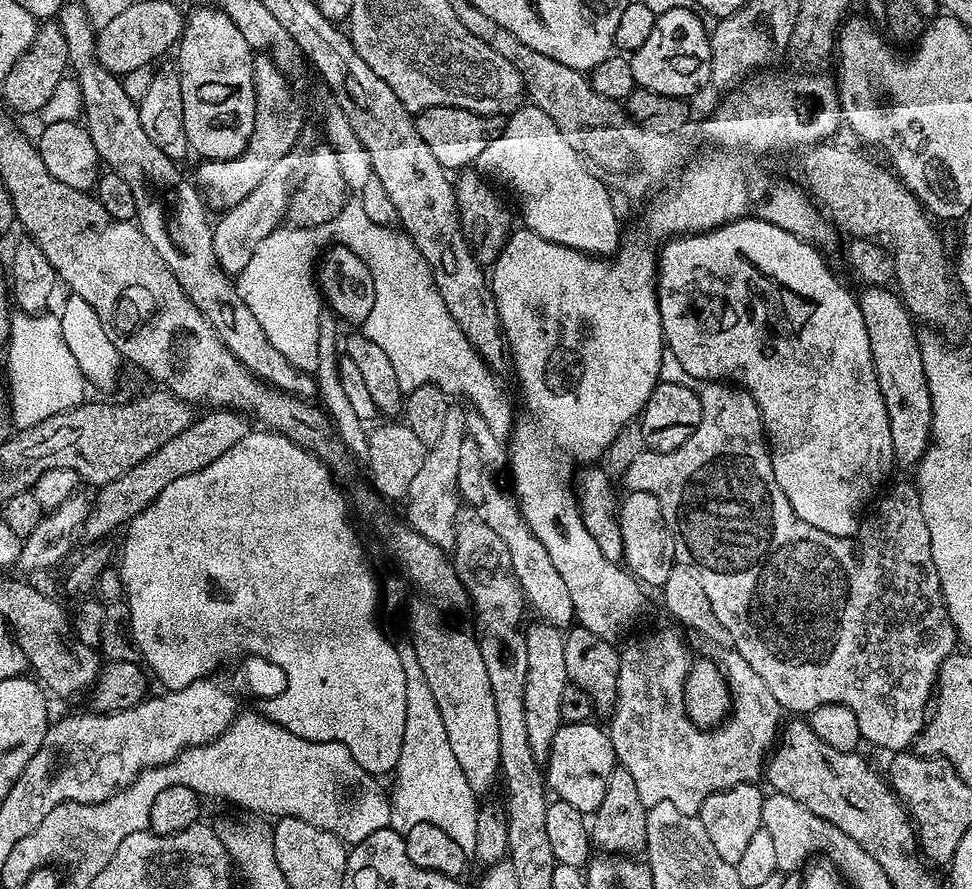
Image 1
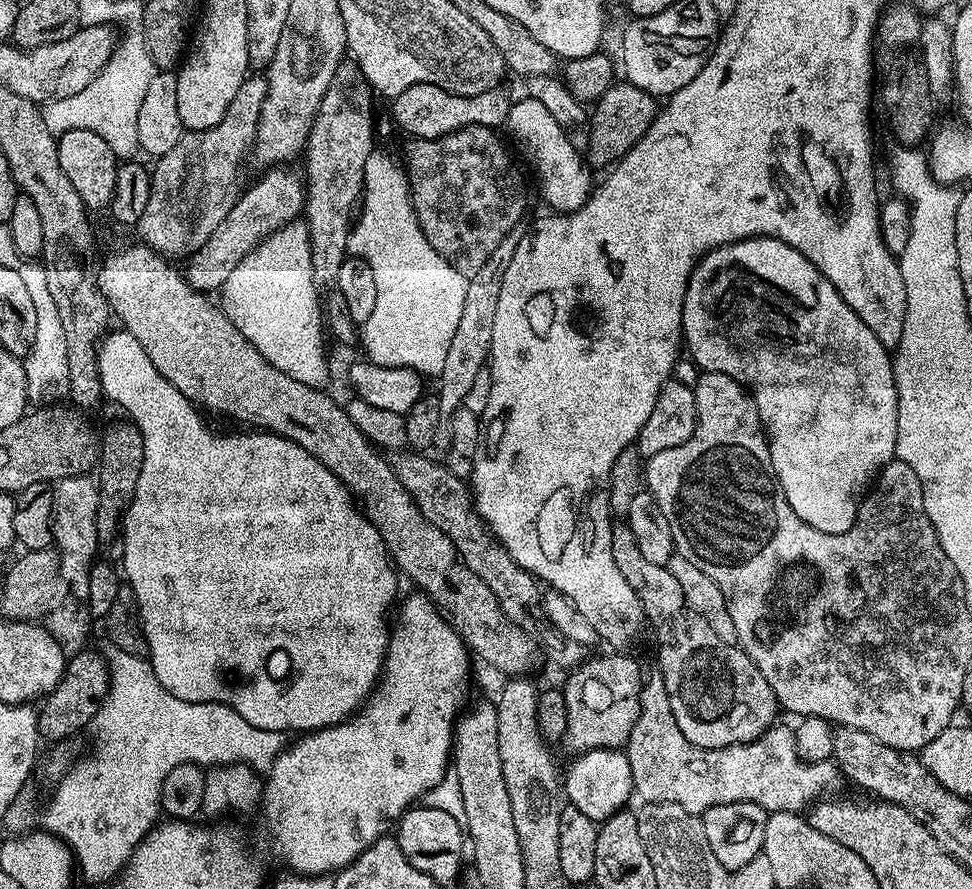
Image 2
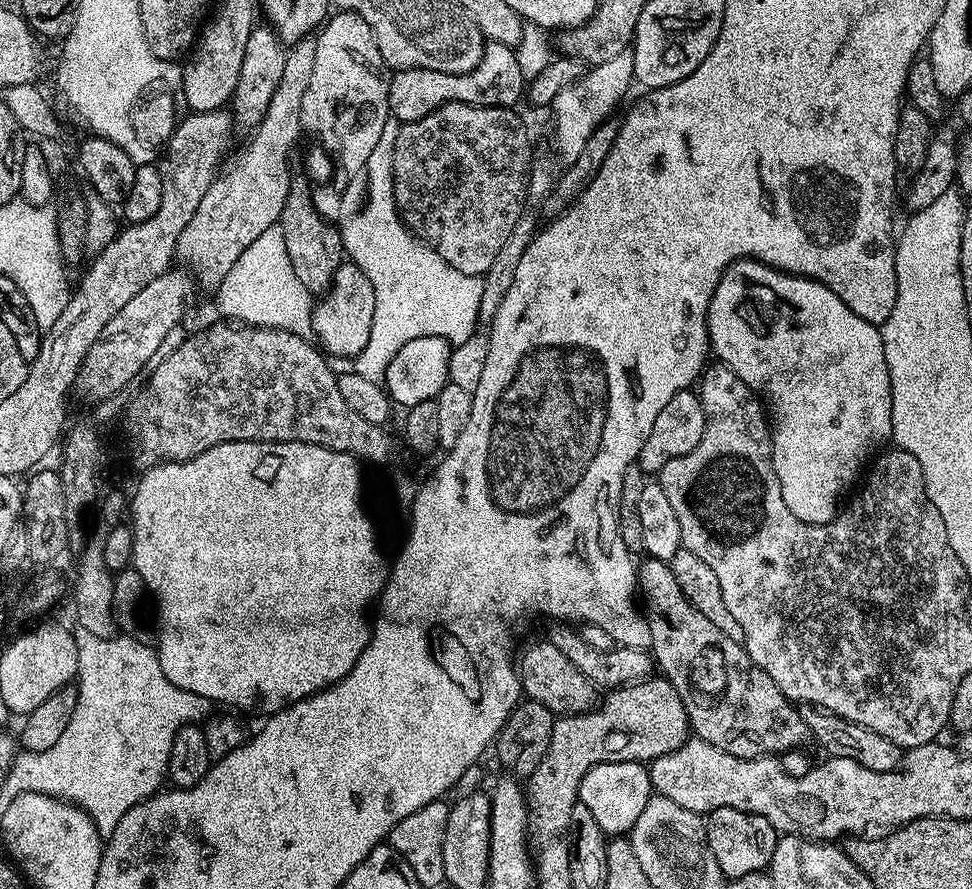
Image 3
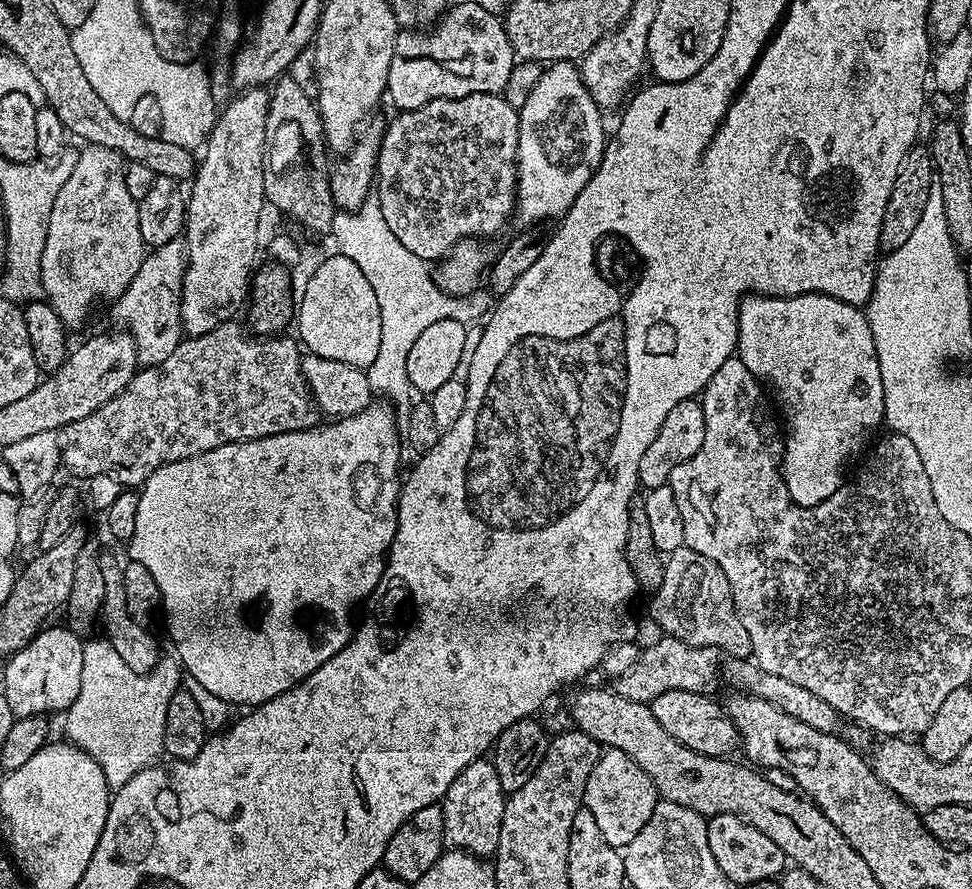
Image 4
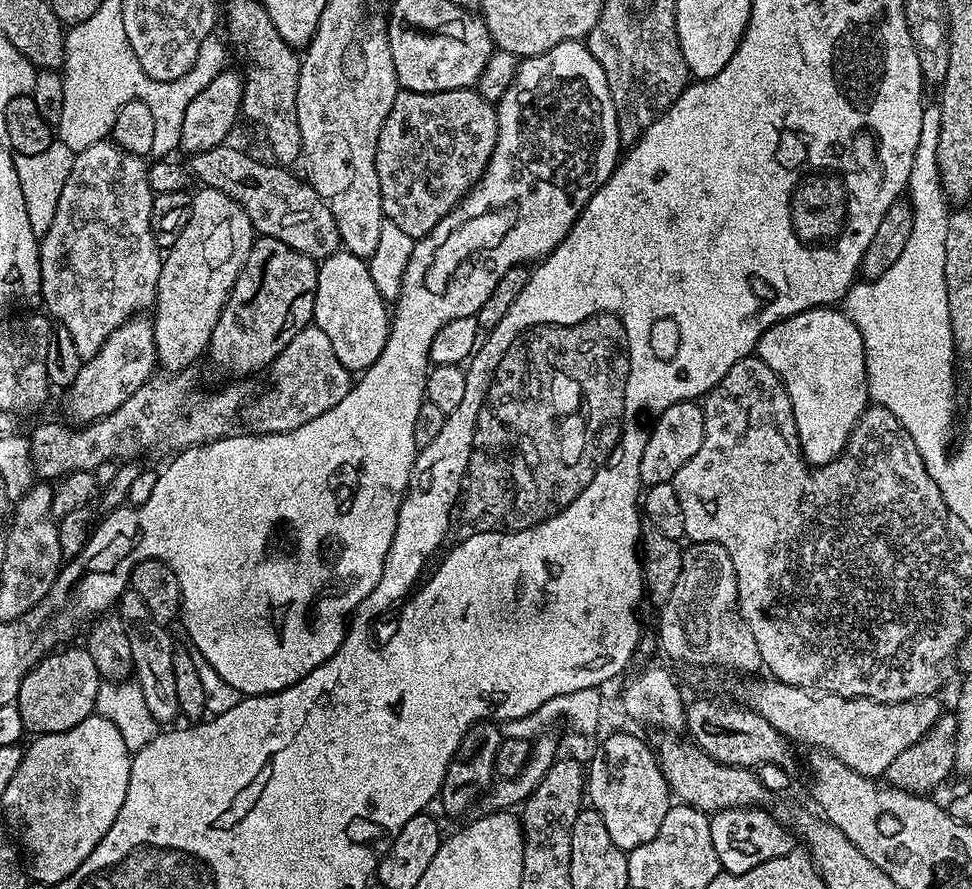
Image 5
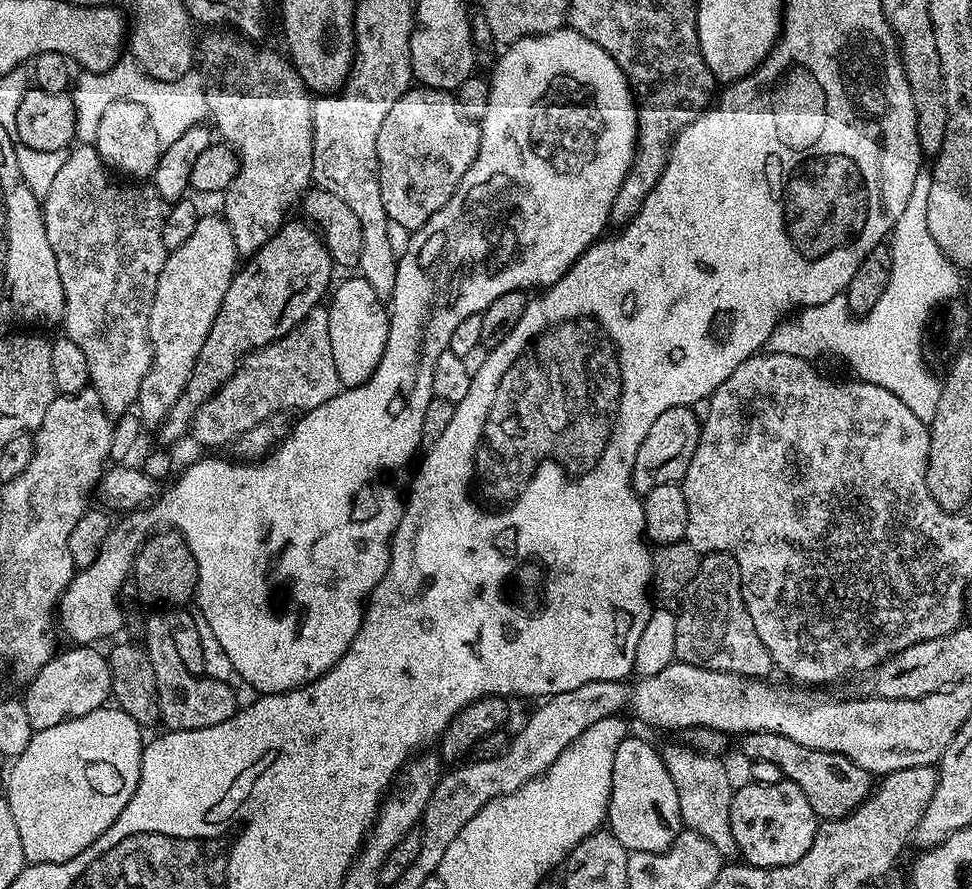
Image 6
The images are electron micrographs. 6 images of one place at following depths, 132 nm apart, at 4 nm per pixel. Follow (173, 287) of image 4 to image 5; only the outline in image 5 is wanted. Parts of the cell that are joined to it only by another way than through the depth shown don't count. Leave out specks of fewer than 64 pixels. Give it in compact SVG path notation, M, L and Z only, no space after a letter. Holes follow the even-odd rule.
M133 318L127 320L98 350L98 354L87 357L78 370L78 378L66 389L64 412L73 425L83 426L114 414L118 406L126 402L157 371L156 347L151 319Z

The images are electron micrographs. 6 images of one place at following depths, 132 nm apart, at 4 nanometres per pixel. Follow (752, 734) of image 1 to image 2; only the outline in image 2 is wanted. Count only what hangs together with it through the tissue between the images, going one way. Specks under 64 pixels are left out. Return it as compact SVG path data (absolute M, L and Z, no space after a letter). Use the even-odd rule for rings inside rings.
M653 674L652 677L643 681L640 690L640 713L634 722L634 730L630 730L630 738L626 745L626 755L630 762L630 774L632 775L632 787L637 797L641 796L644 804L673 804L674 806L682 806L682 810L702 814L706 810L710 810L714 806L722 806L726 802L754 802L758 806L762 806L769 814L773 812L794 812L803 813L805 809L821 799L836 784L836 779L841 779L842 773L832 760L826 762L806 762L801 756L796 754L796 733L791 727L780 728L781 726L773 726L761 734L754 742L746 742L745 744L735 744L734 746L726 746L725 748L699 748L694 746L682 734L682 730L678 730L678 722L674 722L674 714L668 705L668 695L666 694L666 686L664 685L664 677L659 674Z

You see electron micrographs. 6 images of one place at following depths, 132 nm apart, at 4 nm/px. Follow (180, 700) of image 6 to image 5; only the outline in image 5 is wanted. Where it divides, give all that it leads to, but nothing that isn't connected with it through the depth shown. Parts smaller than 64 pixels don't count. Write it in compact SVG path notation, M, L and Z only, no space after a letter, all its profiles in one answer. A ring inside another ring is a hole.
M126 590L118 598L118 615L121 620L131 622L128 624L128 637L134 665L134 680L142 690L142 698L146 702L146 710L156 719L157 725L168 726L172 719L180 716L178 706L178 690L174 690L174 666L172 665L172 649L174 641L168 633L169 629L153 620L146 610L146 602L138 598L138 594Z

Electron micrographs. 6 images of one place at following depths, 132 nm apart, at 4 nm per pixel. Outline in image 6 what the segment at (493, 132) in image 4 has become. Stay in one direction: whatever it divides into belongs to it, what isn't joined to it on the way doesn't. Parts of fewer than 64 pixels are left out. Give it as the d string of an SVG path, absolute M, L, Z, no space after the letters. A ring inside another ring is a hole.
M413 86L390 106L376 145L382 206L386 206L389 220L415 230L438 214L458 190L462 174L470 170L470 162L478 154L480 125L464 113L451 91Z

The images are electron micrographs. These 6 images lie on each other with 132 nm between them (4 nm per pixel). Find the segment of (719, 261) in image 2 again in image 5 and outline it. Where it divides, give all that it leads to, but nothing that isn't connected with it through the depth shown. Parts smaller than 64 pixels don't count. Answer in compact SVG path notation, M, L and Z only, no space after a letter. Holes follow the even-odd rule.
M825 306L794 314L764 331L755 351L755 355L766 362L766 366L770 366L783 381L796 422L800 452L809 463L818 466L828 464L840 456L854 426L870 404L862 334L858 334L858 326L852 321L851 315L847 311L839 312L840 310L836 306Z

